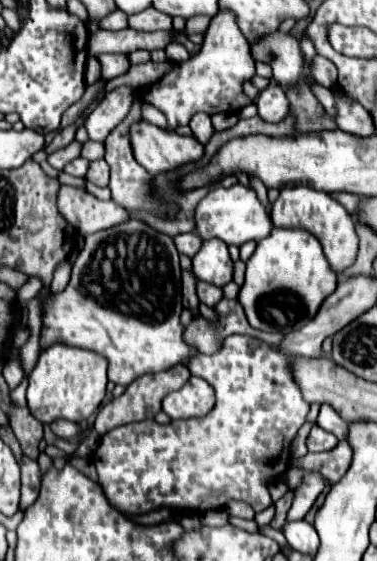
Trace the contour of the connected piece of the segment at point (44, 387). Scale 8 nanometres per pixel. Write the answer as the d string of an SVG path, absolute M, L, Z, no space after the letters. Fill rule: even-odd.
M57 341L47 347L41 355L33 371L29 373L27 387L27 403L29 411L41 421L51 423L55 419L67 421L83 421L101 405L107 391L107 359L99 353L85 351L79 347L67 347Z

